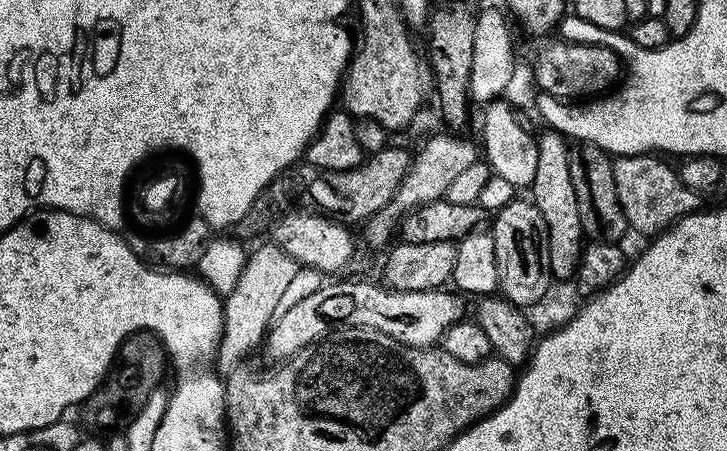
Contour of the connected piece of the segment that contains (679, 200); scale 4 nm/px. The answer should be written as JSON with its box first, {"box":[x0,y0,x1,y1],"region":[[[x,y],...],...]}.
{"box":[613,154,701,238],"region":[[[641,154],[639,156],[616,156],[613,159],[614,186],[618,186],[618,202],[622,202],[622,210],[628,219],[628,227],[633,233],[641,232],[647,238],[655,237],[676,223],[681,216],[688,216],[701,207],[701,197],[680,181],[679,171],[667,164],[667,159],[656,154]]]}

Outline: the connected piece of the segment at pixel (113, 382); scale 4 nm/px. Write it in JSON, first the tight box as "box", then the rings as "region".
{"box":[82,332,166,434],"region":[[[133,332],[120,346],[118,364],[119,360],[120,369],[116,369],[116,366],[109,367],[107,376],[82,405],[85,429],[97,428],[98,431],[104,432],[100,434],[123,429],[131,424],[133,416],[143,410],[149,398],[157,391],[156,387],[164,376],[166,353],[163,344],[153,332]]]}

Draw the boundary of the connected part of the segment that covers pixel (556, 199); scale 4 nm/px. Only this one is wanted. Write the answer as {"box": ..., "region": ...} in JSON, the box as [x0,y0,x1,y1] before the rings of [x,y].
{"box":[530,130,586,281],"region":[[[544,130],[544,133],[539,133],[539,135],[536,136],[536,145],[538,146],[538,166],[536,167],[534,173],[534,182],[530,186],[530,199],[532,203],[535,204],[536,209],[539,210],[539,212],[542,214],[542,222],[546,222],[546,234],[548,235],[548,269],[552,272],[553,277],[555,277],[557,281],[571,281],[573,277],[575,277],[576,267],[578,267],[580,264],[580,253],[583,251],[586,240],[586,237],[584,237],[584,220],[582,217],[580,217],[580,200],[578,197],[576,197],[576,188],[578,192],[578,184],[577,181],[576,184],[574,181],[572,181],[572,164],[574,168],[574,160],[573,157],[572,160],[570,157],[568,157],[567,143],[569,144],[569,141],[565,139],[561,133],[551,130]]]}

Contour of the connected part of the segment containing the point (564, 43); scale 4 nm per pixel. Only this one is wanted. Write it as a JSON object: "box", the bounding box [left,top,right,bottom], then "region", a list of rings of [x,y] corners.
{"box":[536,38,622,102],"region":[[[563,38],[555,39],[544,42],[549,44],[542,45],[536,52],[536,84],[543,95],[554,96],[565,102],[596,98],[607,93],[621,79],[622,56],[620,60],[619,54],[614,49],[607,48],[603,42],[573,44]]]}

